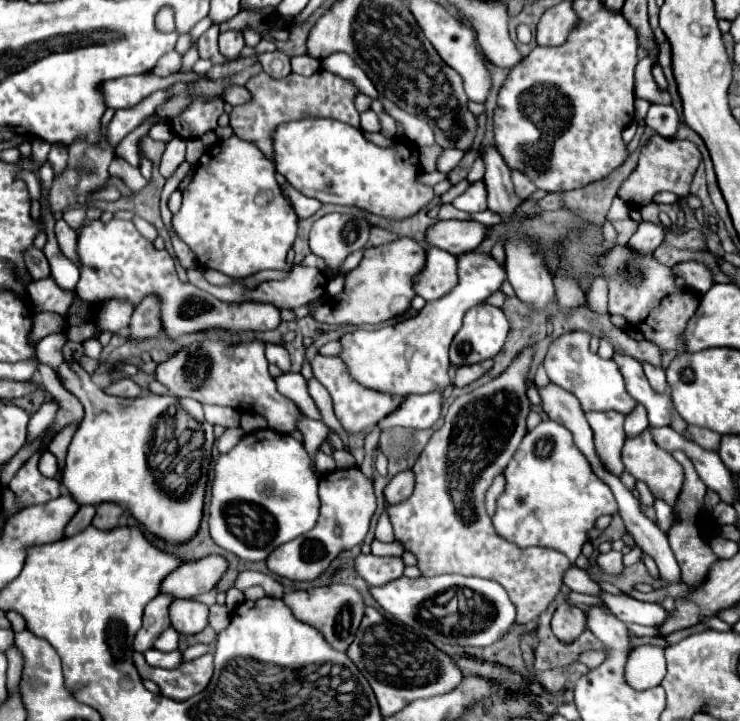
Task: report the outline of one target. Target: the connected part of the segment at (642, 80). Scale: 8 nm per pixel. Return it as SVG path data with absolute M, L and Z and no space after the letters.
M644 58L644 60L640 60L638 62L638 66L636 66L636 98L642 98L642 100L648 100L650 104L654 104L656 100L660 100L662 104L672 104L672 98L670 98L670 94L668 92L662 92L658 86L656 86L656 82L654 82L654 78L652 78L652 60L650 58Z

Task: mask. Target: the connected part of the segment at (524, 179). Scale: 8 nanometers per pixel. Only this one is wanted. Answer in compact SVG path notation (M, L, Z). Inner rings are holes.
M512 170L512 182L516 186L516 192L520 198L528 198L530 194L534 194L538 188L532 184L532 180L528 180L528 176L524 176L524 172L516 172Z

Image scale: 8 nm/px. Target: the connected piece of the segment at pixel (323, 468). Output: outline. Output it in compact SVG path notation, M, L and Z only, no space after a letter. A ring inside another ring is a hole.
M318 450L318 454L316 454L316 466L318 466L318 470L320 470L322 474L332 472L332 470L334 470L334 458L332 458L332 456L326 456L326 454L322 454L322 452Z

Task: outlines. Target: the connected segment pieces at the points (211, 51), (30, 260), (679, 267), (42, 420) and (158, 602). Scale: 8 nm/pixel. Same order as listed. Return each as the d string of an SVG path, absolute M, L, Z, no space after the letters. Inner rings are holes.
M212 24L200 38L198 38L198 52L200 52L200 58L204 60L210 60L212 64L224 64L228 62L228 58L224 58L218 50L218 26Z
M28 248L28 252L24 252L24 262L26 262L26 268L32 276L32 280L40 280L40 278L46 278L48 276L48 262L46 262L46 256L42 250L38 248Z
M690 260L690 262L682 262L682 264L676 264L672 268L672 272L680 278L686 280L686 286L690 286L692 290L696 290L698 294L704 294L712 284L712 270L704 264L704 262L696 262L696 260Z
M54 400L42 404L42 408L32 416L28 424L28 442L32 442L40 432L44 432L54 422L56 412L58 412L58 404Z
M158 594L144 612L144 624L140 628L140 632L136 632L132 648L136 652L144 652L148 648L152 648L154 640L170 626L168 620L168 608L172 604L172 594Z

